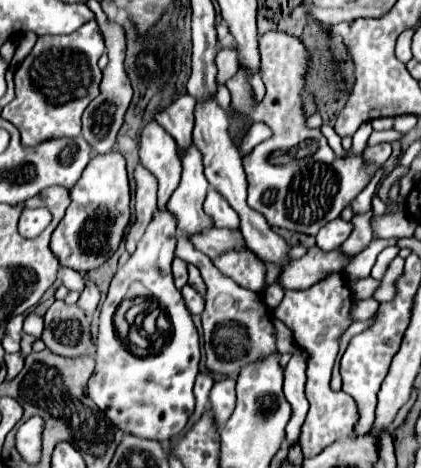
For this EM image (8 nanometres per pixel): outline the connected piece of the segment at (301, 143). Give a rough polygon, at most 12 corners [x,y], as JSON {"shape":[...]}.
{"shape":[[284,32],[258,38],[232,108],[272,136],[242,160],[248,204],[270,226],[316,236],[380,166],[338,158],[306,126],[310,54]]}

